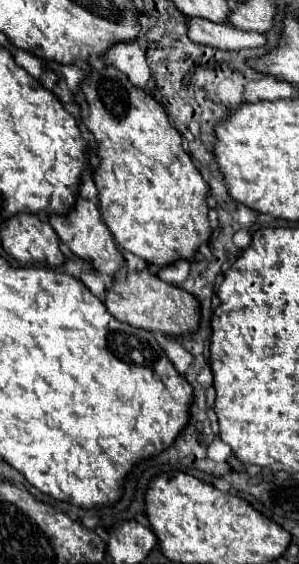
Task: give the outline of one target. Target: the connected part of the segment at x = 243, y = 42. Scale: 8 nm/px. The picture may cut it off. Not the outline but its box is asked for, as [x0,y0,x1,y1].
[189,18,265,50]

